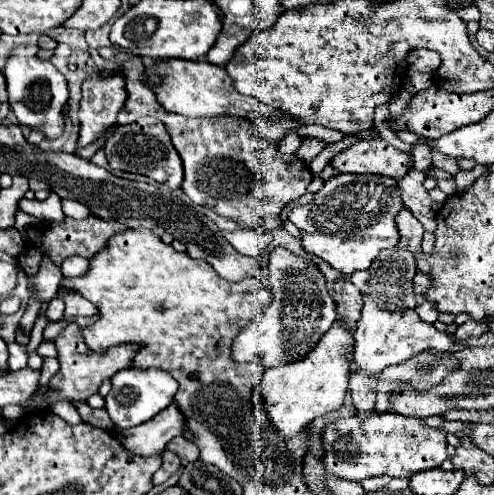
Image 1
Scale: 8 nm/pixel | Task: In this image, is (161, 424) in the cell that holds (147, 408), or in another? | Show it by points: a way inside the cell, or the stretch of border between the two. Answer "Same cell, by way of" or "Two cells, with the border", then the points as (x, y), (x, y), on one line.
Two cells, with the border (117, 431), (143, 425), (143, 422), (151, 421), (151, 418), (154, 418), (161, 410), (166, 410), (167, 406), (174, 403)

